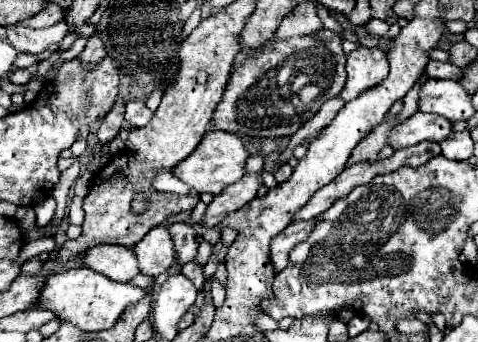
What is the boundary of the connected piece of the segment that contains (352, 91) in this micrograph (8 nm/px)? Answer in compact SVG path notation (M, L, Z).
M357 46L347 54L347 86L339 94L345 102L355 100L361 92L377 86L389 74L387 54L381 48Z

